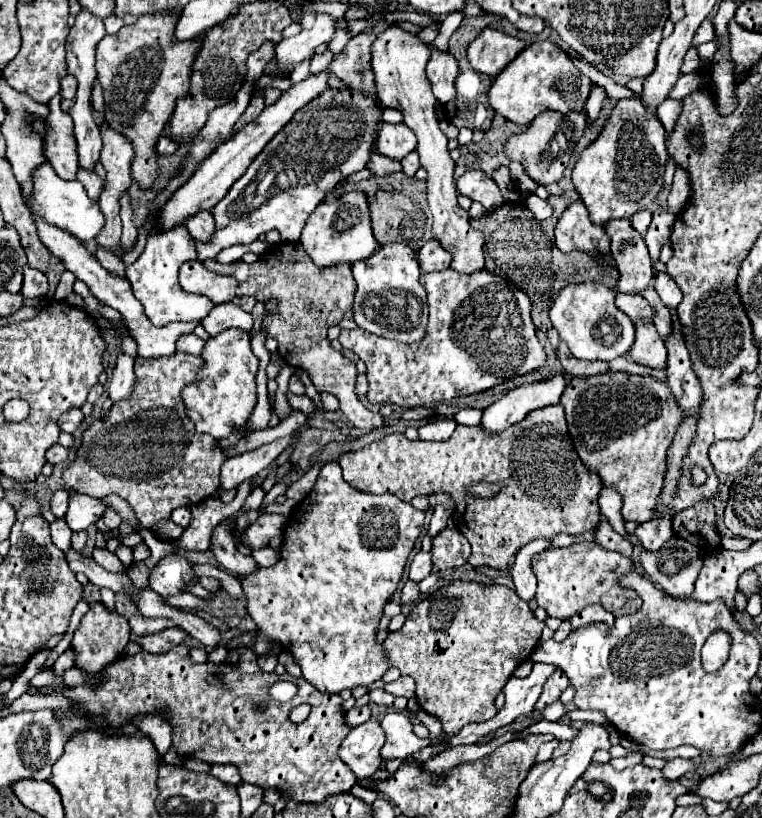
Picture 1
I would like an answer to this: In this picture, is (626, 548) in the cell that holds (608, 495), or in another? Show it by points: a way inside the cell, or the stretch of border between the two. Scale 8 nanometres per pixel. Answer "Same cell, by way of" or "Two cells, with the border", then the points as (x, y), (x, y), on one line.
Two cells, with the border (603, 518), (607, 519), (609, 524), (619, 534), (633, 542), (634, 546)

